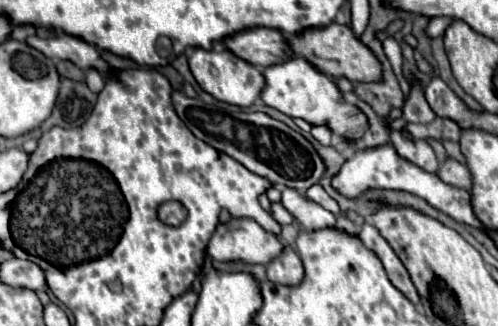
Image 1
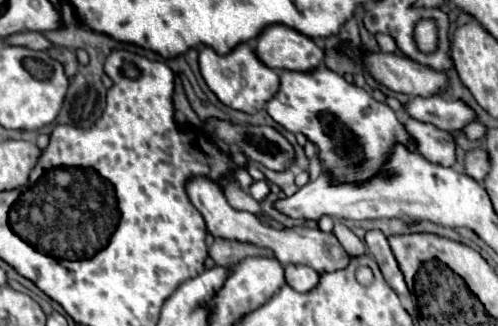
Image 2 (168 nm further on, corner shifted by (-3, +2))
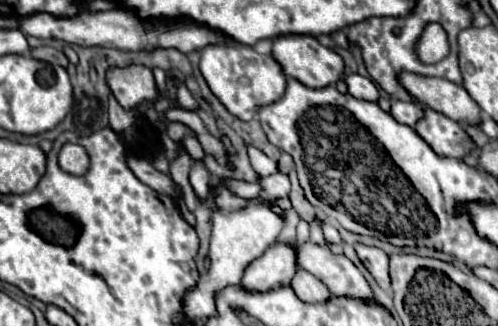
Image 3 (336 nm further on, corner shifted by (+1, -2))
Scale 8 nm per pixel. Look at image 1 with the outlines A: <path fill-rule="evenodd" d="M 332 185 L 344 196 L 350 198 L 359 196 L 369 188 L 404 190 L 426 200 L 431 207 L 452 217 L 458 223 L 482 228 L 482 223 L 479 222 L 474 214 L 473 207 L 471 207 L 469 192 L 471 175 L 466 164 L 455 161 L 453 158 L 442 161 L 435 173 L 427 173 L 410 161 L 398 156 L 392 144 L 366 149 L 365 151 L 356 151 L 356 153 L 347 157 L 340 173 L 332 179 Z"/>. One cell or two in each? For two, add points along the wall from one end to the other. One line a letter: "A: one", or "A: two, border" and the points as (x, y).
A: two, border (434, 174), (451, 186), (468, 190)

